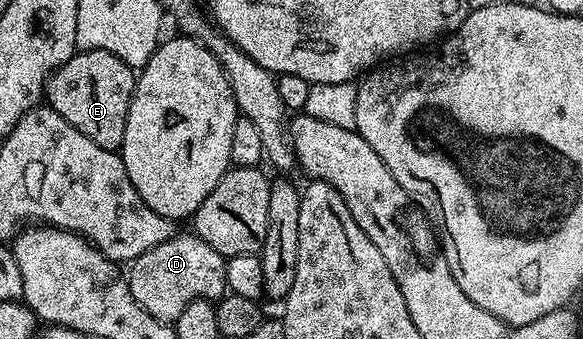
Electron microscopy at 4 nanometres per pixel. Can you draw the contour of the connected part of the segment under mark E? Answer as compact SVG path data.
M81 50L53 71L47 83L47 102L87 140L95 140L99 148L120 151L134 85L135 71L119 56L102 50Z

